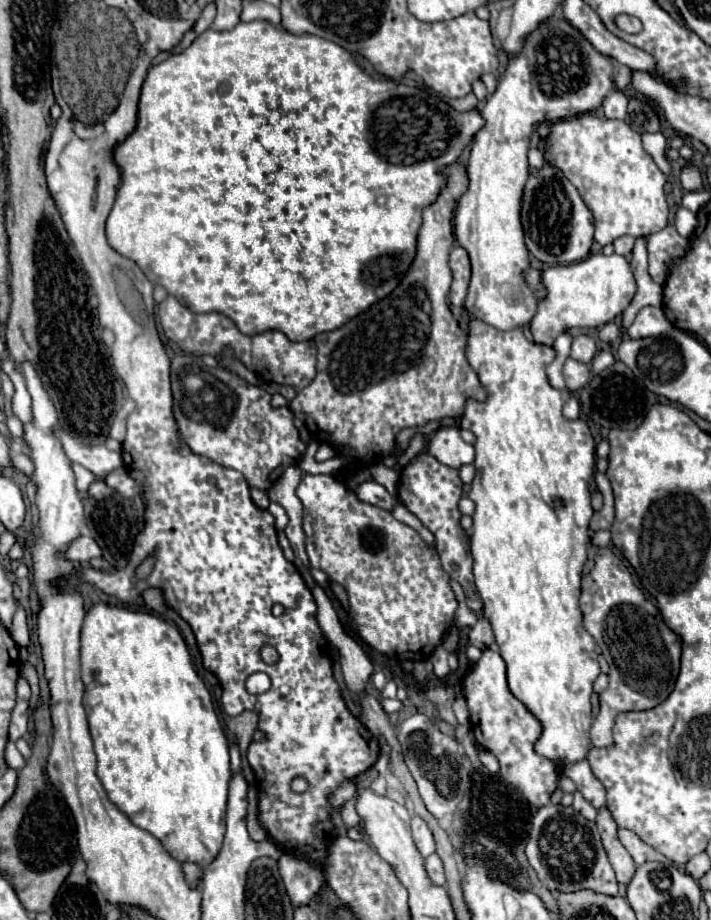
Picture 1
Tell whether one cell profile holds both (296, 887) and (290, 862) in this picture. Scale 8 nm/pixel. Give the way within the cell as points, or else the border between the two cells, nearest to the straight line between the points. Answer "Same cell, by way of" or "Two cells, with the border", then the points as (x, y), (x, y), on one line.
Same cell, by way of (290, 886)

